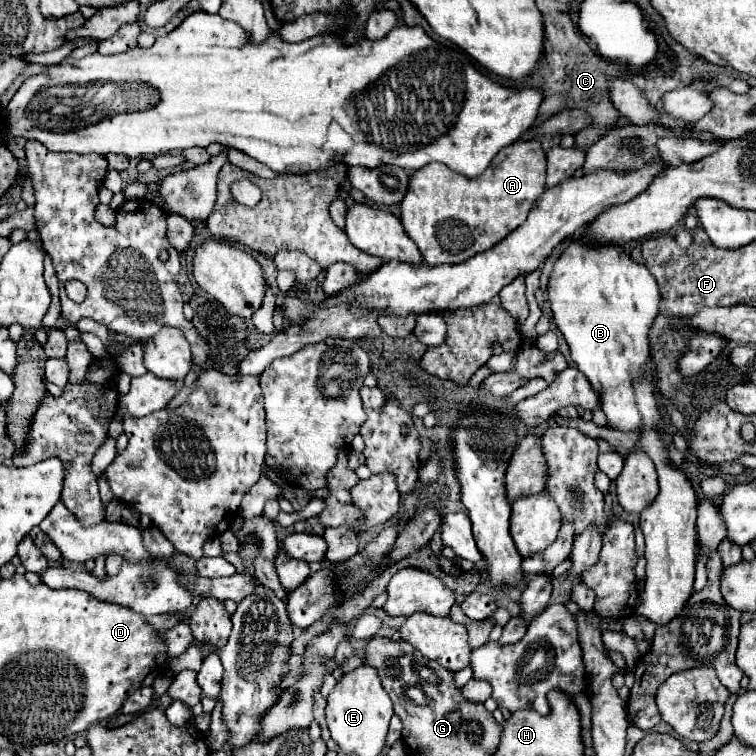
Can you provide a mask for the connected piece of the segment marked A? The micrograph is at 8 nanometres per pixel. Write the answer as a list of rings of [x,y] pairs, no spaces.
[[[516,141],[510,147],[504,147],[492,161],[482,175],[476,179],[466,179],[456,171],[450,171],[442,163],[430,163],[412,173],[406,197],[400,203],[400,219],[408,237],[418,245],[424,261],[428,265],[444,265],[444,263],[464,263],[474,255],[488,251],[490,247],[498,245],[506,239],[516,227],[520,227],[530,209],[534,207],[536,199],[546,191],[546,153],[540,141]]]

